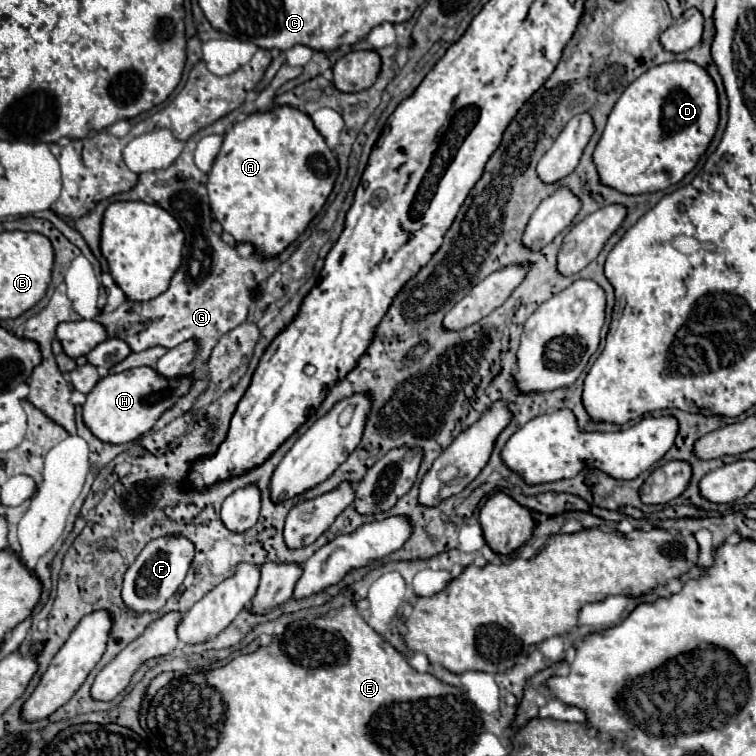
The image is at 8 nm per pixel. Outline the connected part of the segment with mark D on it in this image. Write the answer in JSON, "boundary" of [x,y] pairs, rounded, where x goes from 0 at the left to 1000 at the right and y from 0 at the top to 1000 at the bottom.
{"boundary":[[[880,82],[851,95],[816,132],[784,212],[795,241],[827,254],[880,251],[914,228],[938,196],[951,164],[951,127],[943,103],[919,82]]]}

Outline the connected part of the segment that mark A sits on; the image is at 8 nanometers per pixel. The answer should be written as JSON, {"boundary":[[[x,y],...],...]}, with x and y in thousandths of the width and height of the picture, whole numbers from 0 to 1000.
{"boundary":[[[366,140],[353,148],[329,151],[300,172],[292,201],[279,222],[274,257],[284,291],[292,294],[295,304],[303,307],[316,323],[332,320],[351,341],[374,333],[393,312],[406,302],[417,283],[427,275],[433,259],[440,251],[448,217],[430,190],[430,183],[417,172],[411,156],[385,140]]]}

